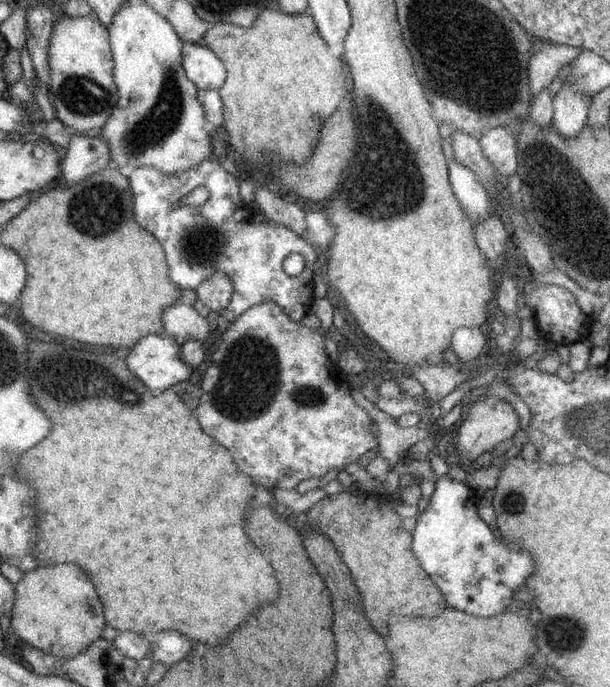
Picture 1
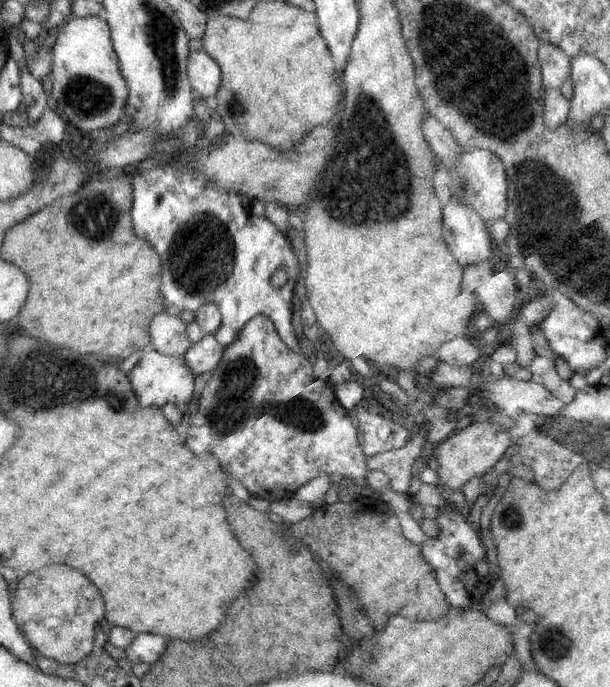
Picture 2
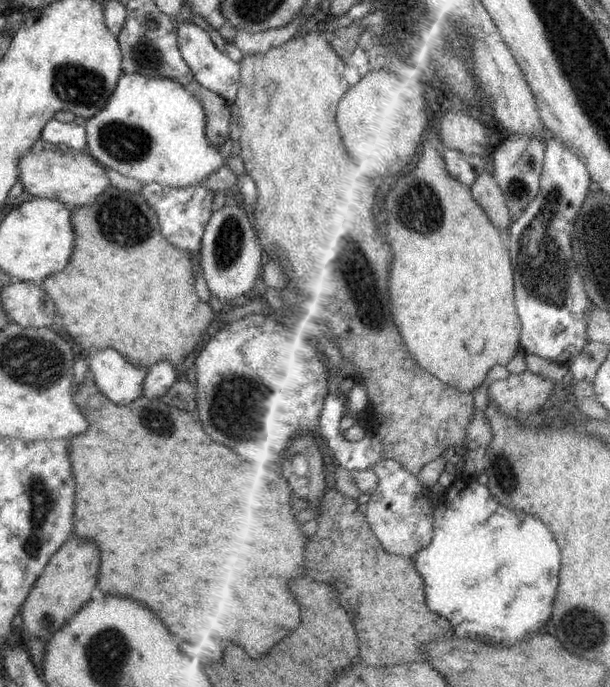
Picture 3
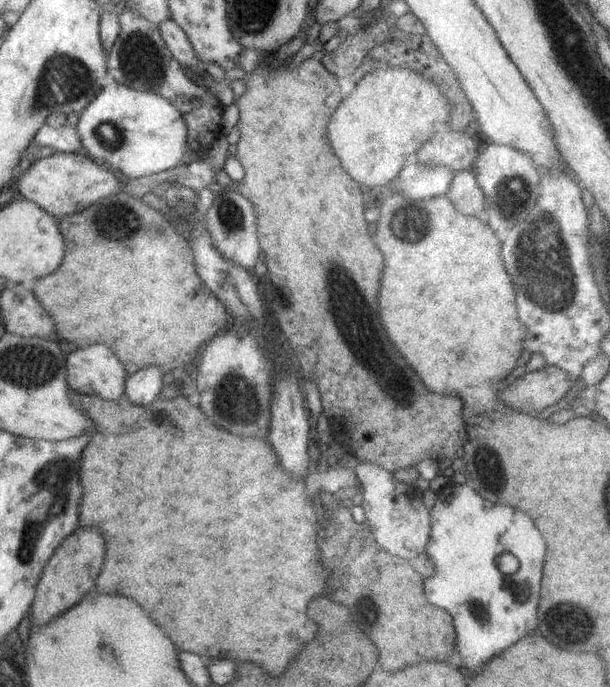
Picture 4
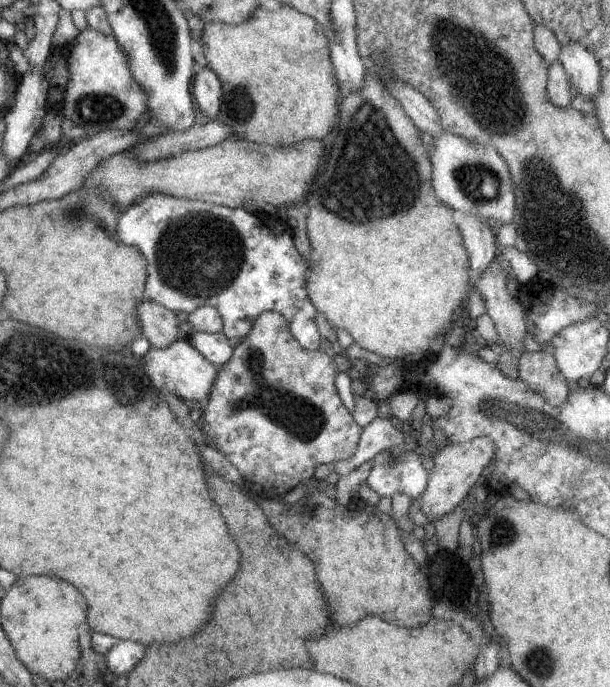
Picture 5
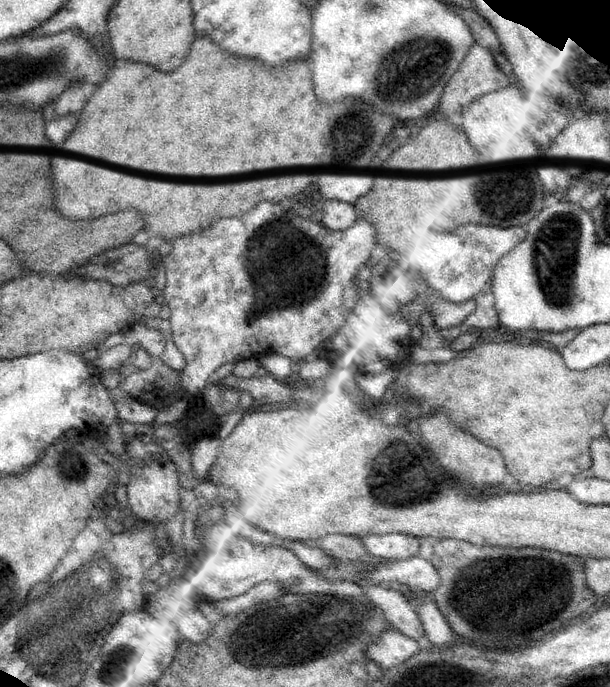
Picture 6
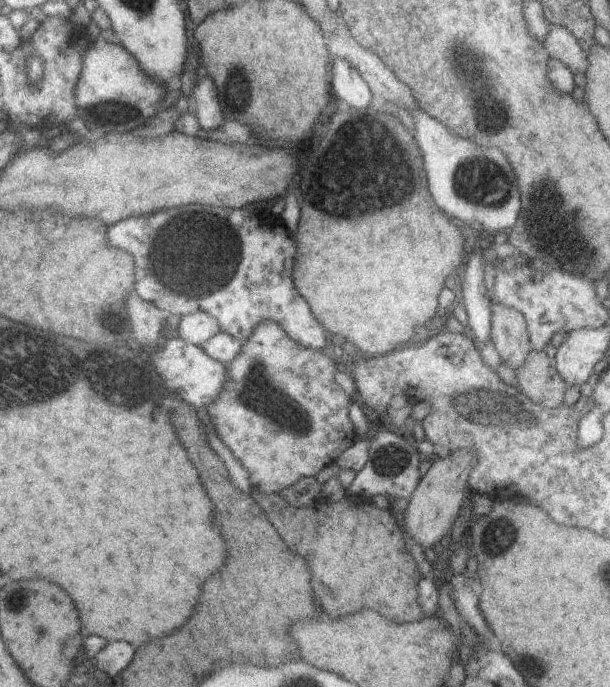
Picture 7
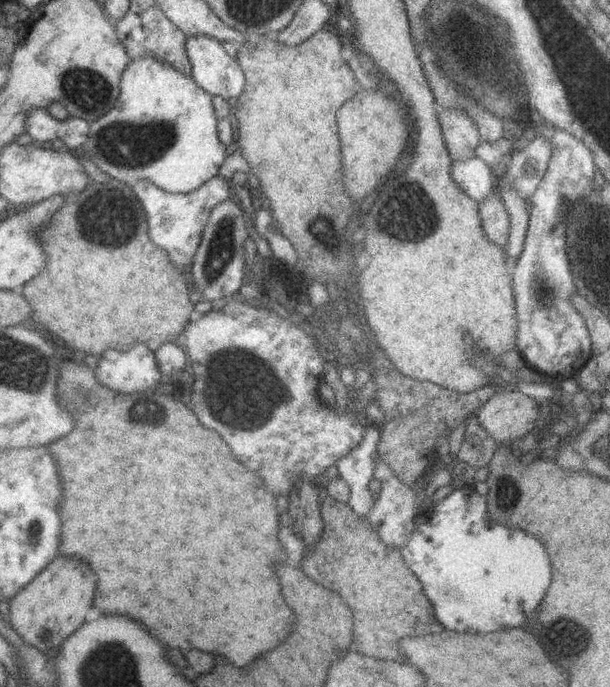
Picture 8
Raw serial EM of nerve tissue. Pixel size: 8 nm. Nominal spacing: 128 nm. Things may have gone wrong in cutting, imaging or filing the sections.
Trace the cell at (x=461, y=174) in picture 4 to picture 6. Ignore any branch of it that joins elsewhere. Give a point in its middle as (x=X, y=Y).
(x=343, y=548)

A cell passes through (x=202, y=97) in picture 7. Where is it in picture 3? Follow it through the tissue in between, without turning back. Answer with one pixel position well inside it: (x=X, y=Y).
(x=215, y=71)

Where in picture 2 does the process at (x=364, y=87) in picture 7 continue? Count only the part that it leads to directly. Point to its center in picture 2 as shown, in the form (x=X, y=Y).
(x=336, y=5)

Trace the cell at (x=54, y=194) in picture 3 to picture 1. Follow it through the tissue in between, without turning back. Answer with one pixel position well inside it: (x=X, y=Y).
(x=6, y=170)

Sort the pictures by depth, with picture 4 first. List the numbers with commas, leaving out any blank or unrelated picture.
4, 3, 8, 6, 1, 2, 5, 7

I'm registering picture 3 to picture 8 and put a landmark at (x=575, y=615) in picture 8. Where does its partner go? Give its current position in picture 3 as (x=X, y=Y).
(x=587, y=614)

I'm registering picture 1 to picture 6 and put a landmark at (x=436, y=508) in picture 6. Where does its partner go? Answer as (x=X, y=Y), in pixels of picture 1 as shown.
(x=412, y=146)

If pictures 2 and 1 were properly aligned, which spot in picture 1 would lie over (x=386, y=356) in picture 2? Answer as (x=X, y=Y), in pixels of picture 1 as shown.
(x=397, y=344)

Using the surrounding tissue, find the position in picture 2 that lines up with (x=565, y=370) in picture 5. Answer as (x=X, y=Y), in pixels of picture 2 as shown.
(x=568, y=372)

